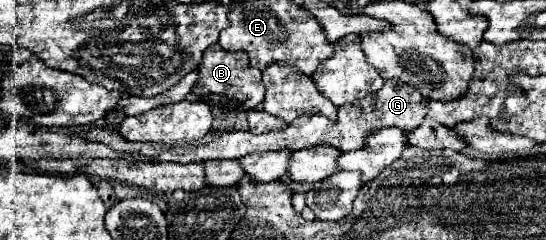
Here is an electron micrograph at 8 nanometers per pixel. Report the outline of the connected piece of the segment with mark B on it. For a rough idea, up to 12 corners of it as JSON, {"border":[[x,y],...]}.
{"border":[[216,42],[204,50],[192,94],[224,96],[222,110],[254,110],[264,100],[248,54]]}

